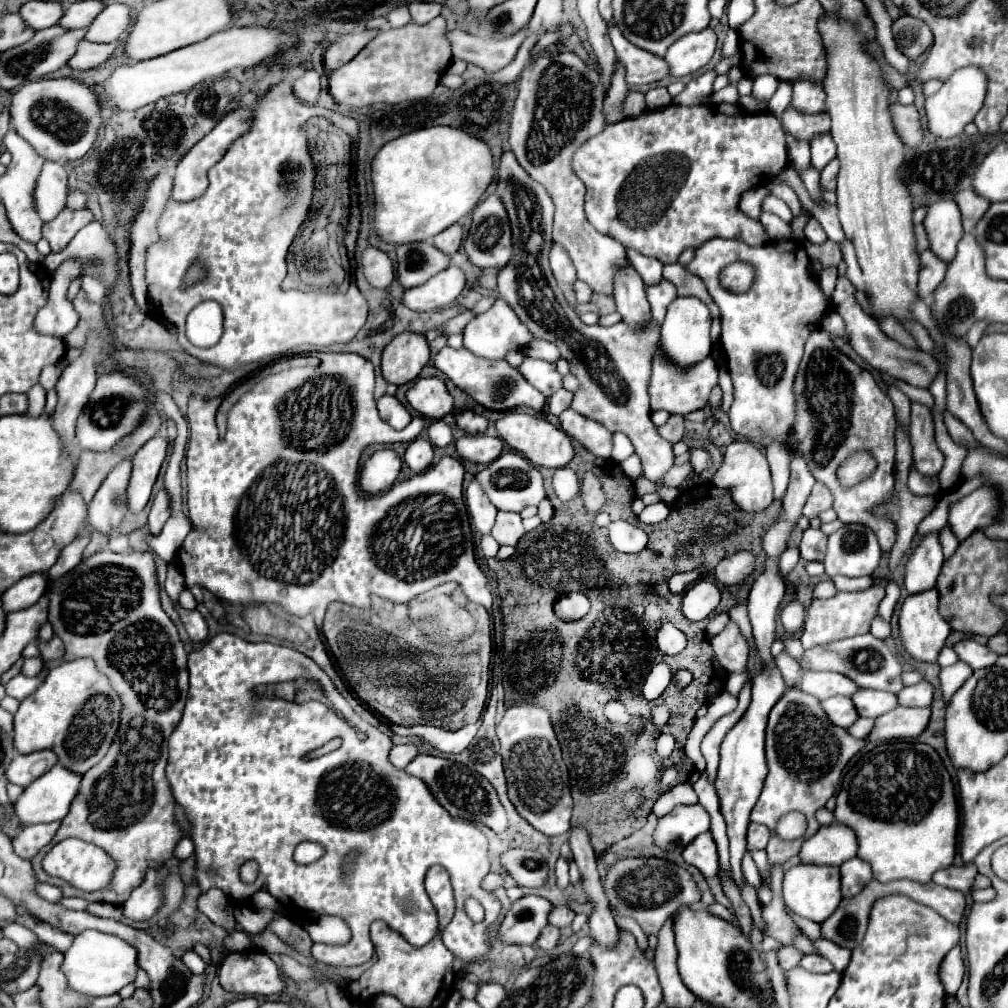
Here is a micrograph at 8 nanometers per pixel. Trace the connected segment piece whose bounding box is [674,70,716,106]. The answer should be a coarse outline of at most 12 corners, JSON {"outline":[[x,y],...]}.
{"outline":[[716,72],[700,74],[674,98],[680,106],[702,104],[712,94]]}

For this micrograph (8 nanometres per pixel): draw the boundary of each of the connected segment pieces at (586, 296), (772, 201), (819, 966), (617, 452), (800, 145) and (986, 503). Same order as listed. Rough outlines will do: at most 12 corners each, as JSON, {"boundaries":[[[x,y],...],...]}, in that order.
{"boundaries":[[[576,282],[576,298],[580,304],[592,300],[592,288],[582,282]],[[768,196],[762,208],[792,222],[792,212],[780,198]],[[822,956],[802,958],[800,966],[808,972],[830,972],[832,964]],[[614,433],[611,457],[620,462],[634,454],[627,436]],[[788,130],[790,164],[802,170],[810,164],[810,146]],[[982,486],[948,506],[958,542],[994,522],[996,492]]]}

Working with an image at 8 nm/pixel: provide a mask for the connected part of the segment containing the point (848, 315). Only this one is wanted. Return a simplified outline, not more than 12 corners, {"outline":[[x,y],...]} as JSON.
{"outline":[[838,278],[834,308],[876,370],[928,390],[940,364],[890,340]]}

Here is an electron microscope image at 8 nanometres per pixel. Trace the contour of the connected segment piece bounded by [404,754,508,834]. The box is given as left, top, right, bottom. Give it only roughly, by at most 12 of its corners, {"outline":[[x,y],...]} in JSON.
{"outline":[[418,754],[422,778],[454,816],[496,834],[508,816],[494,786],[458,762]]}

